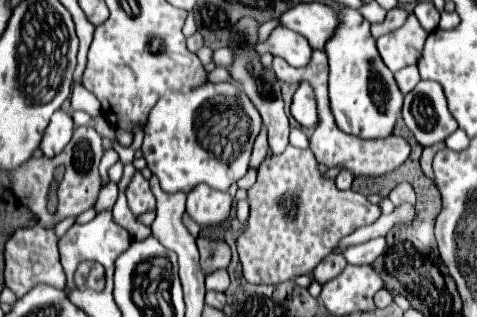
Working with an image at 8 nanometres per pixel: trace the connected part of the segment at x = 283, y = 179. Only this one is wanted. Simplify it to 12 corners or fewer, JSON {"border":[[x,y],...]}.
{"border":[[309,150],[267,156],[237,238],[243,276],[311,274],[381,208]]}

